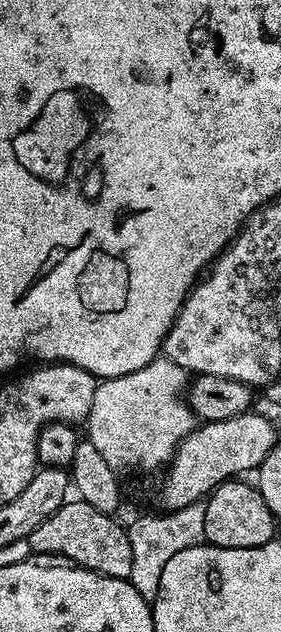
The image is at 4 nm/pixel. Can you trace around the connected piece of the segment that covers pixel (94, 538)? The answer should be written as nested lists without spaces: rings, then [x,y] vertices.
[[[74,498],[60,506],[52,518],[40,522],[36,530],[28,537],[31,553],[42,558],[61,558],[71,564],[77,564],[80,568],[87,568],[90,572],[99,572],[101,576],[111,576],[117,580],[129,580],[132,569],[132,551],[129,546],[129,534],[127,529],[121,524],[117,524],[114,516],[109,516],[96,510],[93,506],[88,506],[83,500]]]

